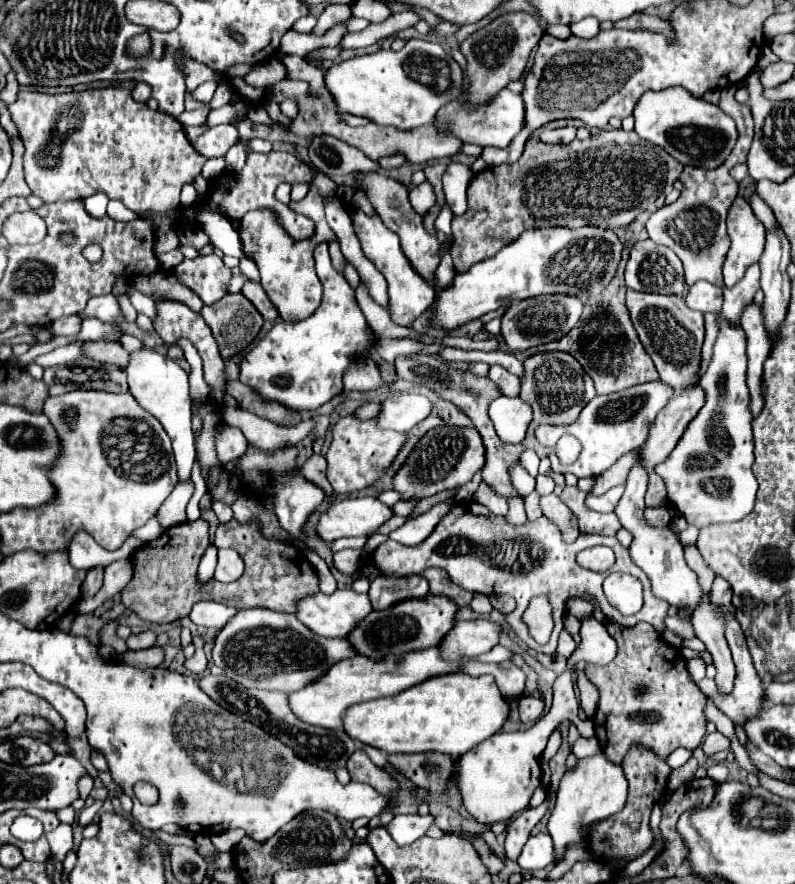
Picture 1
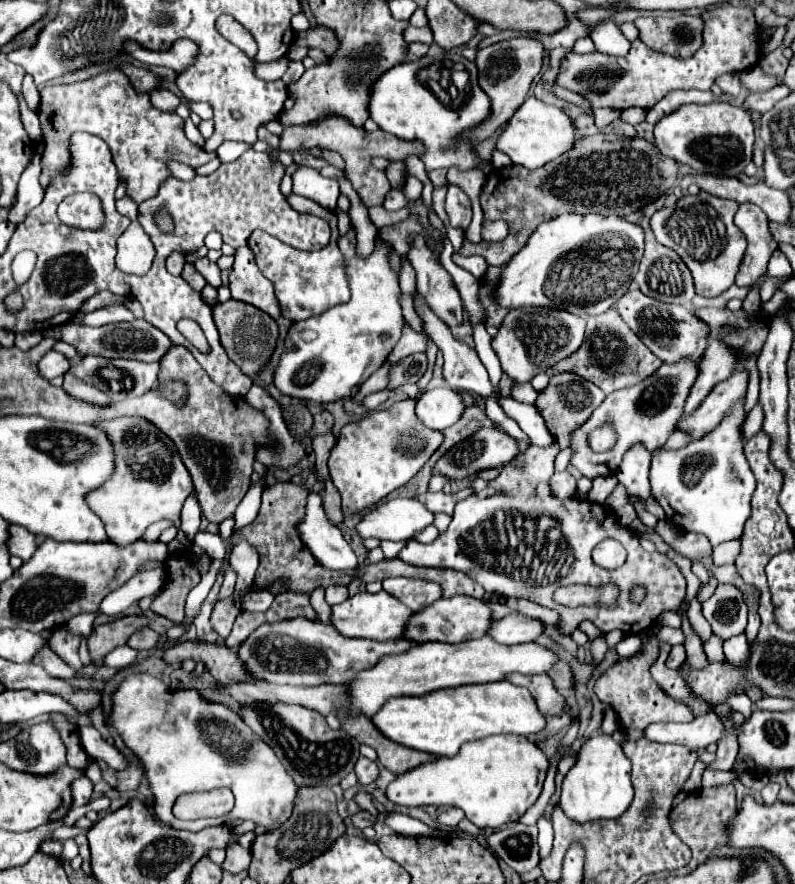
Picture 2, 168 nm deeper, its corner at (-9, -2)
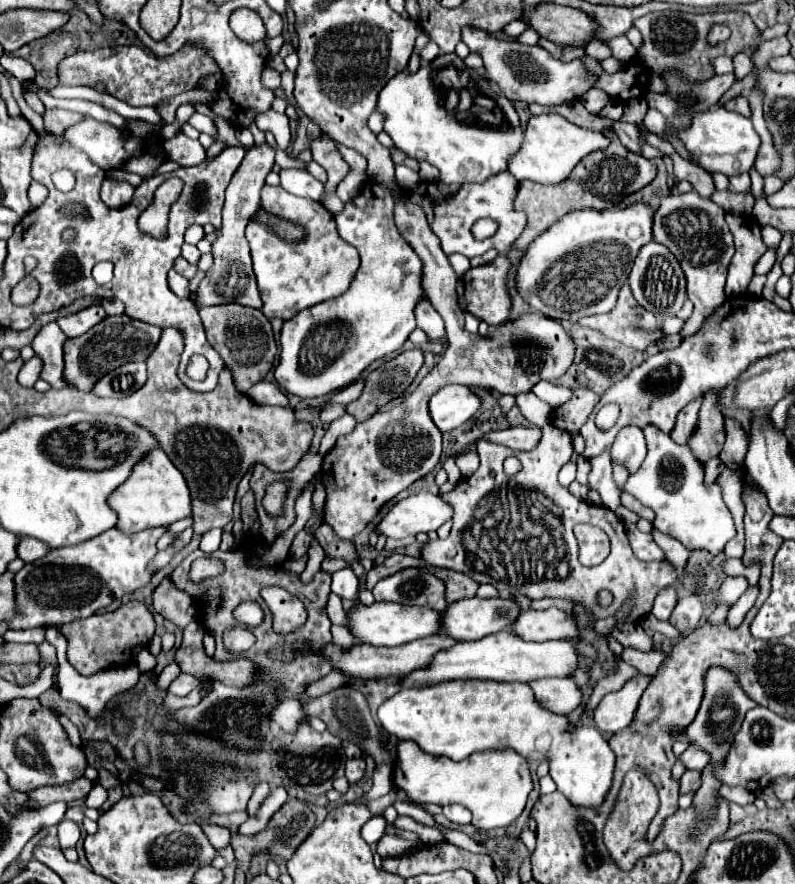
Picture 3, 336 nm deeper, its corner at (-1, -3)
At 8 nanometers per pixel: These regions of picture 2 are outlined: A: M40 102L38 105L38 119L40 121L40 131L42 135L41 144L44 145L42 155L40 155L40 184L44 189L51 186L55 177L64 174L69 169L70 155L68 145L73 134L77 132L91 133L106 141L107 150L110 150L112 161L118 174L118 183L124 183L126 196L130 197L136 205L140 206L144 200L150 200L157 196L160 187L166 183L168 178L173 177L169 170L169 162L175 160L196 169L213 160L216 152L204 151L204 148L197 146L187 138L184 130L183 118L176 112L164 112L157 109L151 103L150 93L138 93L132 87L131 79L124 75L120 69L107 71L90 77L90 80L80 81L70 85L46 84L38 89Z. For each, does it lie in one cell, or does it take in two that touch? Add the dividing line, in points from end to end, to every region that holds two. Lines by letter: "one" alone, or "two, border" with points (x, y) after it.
A: one

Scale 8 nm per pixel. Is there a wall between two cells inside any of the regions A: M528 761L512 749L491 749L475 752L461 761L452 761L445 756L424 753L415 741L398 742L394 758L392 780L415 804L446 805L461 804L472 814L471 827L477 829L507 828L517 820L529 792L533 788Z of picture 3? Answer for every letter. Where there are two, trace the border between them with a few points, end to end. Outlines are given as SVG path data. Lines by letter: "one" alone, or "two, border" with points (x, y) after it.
A: one

